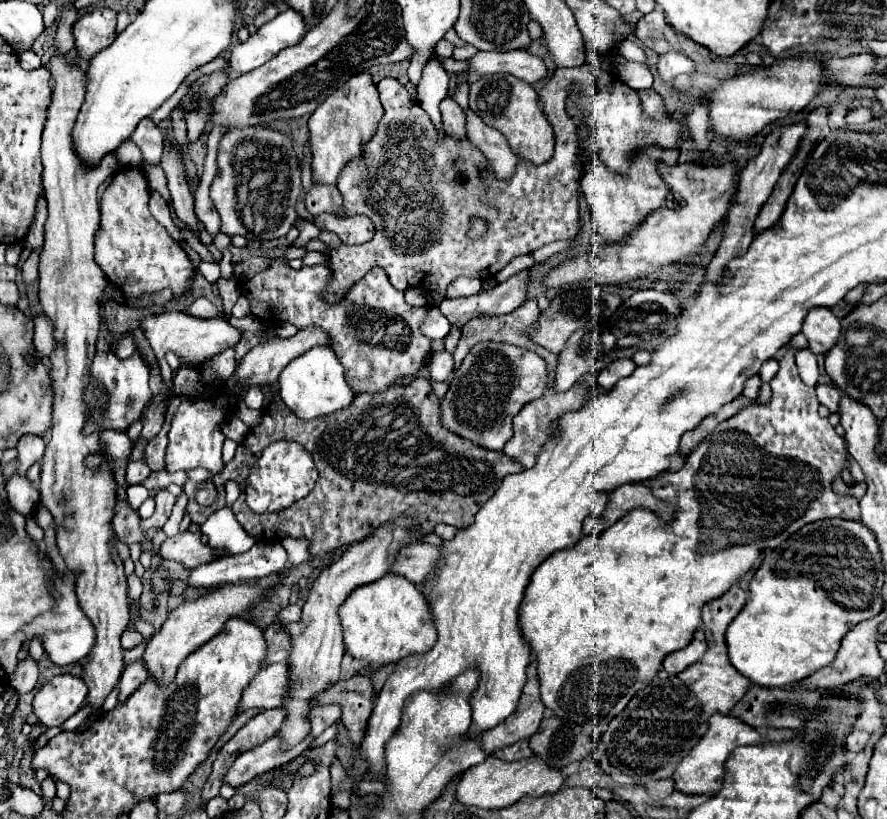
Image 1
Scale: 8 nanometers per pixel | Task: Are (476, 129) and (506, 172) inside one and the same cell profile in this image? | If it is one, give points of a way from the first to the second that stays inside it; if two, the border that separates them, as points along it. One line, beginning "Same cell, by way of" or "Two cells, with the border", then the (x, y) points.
Same cell, by way of (487, 147)

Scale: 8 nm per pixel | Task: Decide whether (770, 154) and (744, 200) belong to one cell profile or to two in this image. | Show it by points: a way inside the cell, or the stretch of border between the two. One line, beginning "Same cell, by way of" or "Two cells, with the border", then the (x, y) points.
Same cell, by way of (765, 174)

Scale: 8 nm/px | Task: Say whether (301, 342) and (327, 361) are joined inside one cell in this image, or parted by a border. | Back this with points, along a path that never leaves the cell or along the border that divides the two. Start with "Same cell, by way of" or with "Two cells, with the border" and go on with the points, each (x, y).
Two cells, with the border (278, 381), (283, 370), (295, 358), (302, 356), (311, 348), (320, 346), (332, 349)

